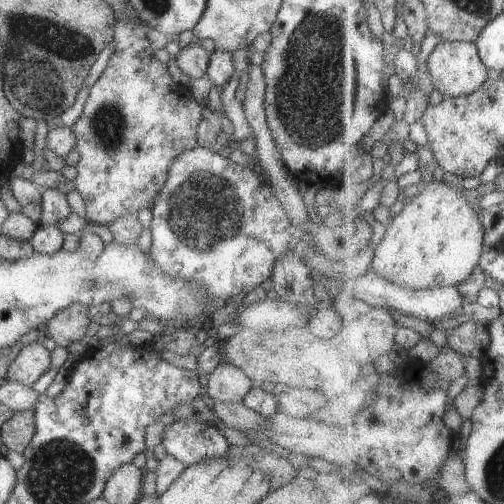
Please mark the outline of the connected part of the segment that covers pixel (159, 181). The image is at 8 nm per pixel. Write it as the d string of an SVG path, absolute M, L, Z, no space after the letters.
M114 16L111 57L101 76L91 86L79 118L70 127L76 139L74 148L79 153L73 186L85 206L88 224L109 226L119 216L136 214L137 210L148 207L167 178L171 160L197 146L196 129L202 118L202 108L185 86L171 80L166 64L154 58L154 48L146 36L134 34L138 25L143 25L139 18L115 20Z

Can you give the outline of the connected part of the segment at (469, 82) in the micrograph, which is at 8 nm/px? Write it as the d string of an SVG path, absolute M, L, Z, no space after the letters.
M443 41L435 47L427 60L432 84L444 97L473 95L488 82L490 69L483 63L476 42Z

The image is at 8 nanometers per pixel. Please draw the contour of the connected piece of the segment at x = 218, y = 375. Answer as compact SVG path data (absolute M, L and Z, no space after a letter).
M223 360L209 372L205 396L226 405L242 403L245 394L251 389L251 384L249 378L239 368Z

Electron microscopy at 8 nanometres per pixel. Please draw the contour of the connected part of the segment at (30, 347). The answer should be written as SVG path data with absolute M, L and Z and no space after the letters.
M33 337L9 364L6 379L31 387L50 368L50 364L50 352L42 346L40 339Z

